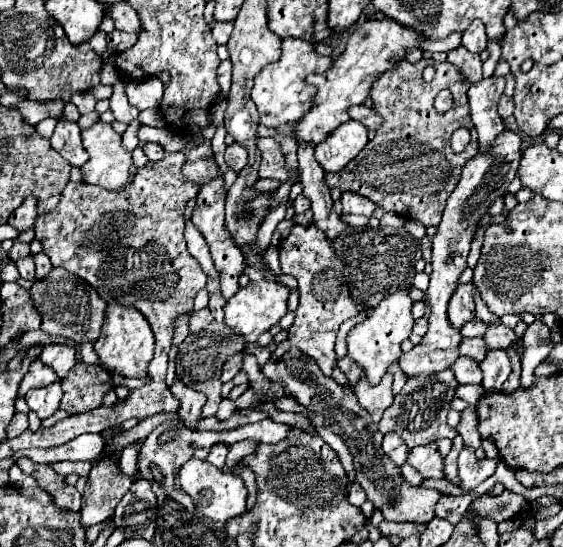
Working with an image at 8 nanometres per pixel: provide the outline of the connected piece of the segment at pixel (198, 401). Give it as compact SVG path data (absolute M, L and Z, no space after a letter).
M175 380L173 386L171 386L171 392L175 394L175 398L181 402L181 408L179 408L179 418L183 420L183 424L191 430L197 428L197 424L203 420L201 416L201 408L205 404L205 394L203 392L197 392L189 386L185 386L183 382Z

